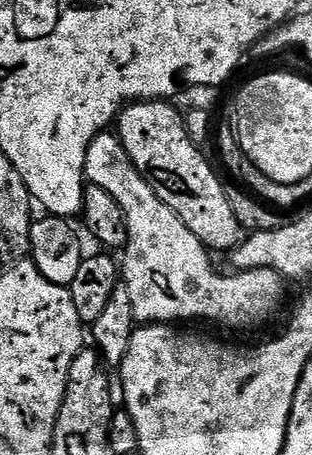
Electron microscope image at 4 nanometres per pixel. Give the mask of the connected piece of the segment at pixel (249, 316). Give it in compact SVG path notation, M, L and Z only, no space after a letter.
M105 130L90 142L84 159L84 174L88 184L102 186L102 190L122 206L122 214L126 214L128 242L122 249L122 287L130 294L130 306L134 306L137 325L176 326L181 323L179 320L205 320L208 324L221 324L224 328L260 328L279 310L284 300L285 277L278 275L273 268L255 268L232 276L215 272L209 249L184 225L182 218L166 206L166 202L157 198L140 171L129 162L119 136Z

